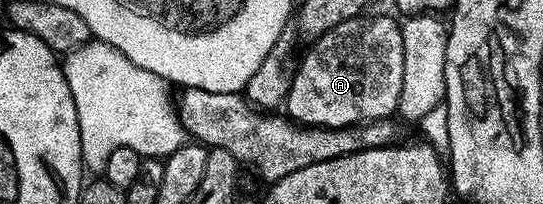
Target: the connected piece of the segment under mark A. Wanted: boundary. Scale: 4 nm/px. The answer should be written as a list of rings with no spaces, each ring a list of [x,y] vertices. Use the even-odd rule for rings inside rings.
[[[359,17],[346,21],[323,33],[312,45],[309,53],[300,60],[298,69],[293,75],[297,85],[294,95],[290,94],[285,101],[286,116],[303,127],[314,127],[316,130],[345,129],[359,127],[364,123],[379,123],[382,117],[394,114],[399,107],[403,78],[407,72],[403,68],[403,37],[400,22],[391,17],[377,17],[366,23]]]

